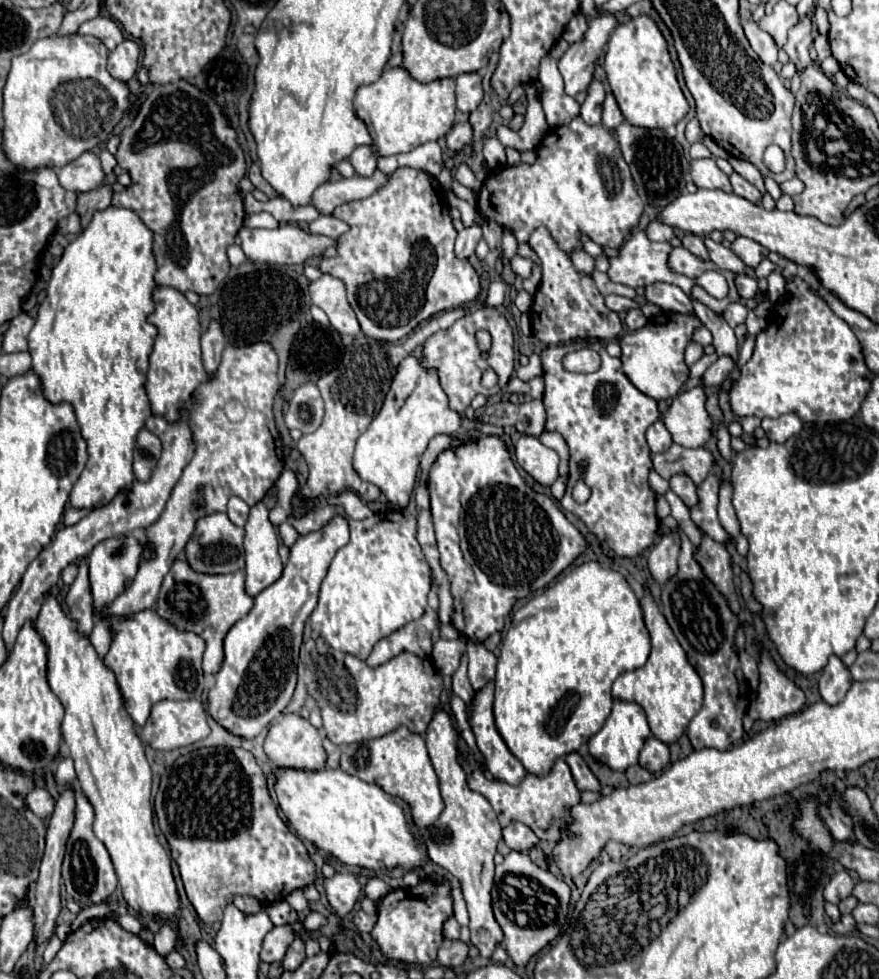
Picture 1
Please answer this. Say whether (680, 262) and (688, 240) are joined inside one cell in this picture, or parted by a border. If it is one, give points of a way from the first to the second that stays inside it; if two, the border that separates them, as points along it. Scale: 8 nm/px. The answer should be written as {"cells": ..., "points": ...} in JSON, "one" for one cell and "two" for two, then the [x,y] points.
{"cells":"two","points":[[682,246],[685,247],[685,249],[688,249],[693,255],[695,255],[696,258],[701,259],[701,261],[706,261],[710,263]]}

